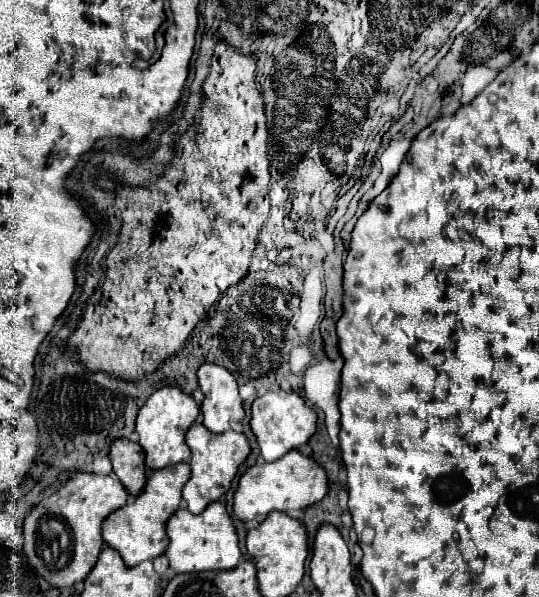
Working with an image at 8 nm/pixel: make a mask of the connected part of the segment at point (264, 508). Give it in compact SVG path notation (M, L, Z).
M299 450L287 452L283 458L267 464L255 464L243 472L239 478L237 490L233 494L233 514L247 526L253 528L261 524L269 512L287 512L307 508L319 502L327 494L327 476L325 470L303 456Z

